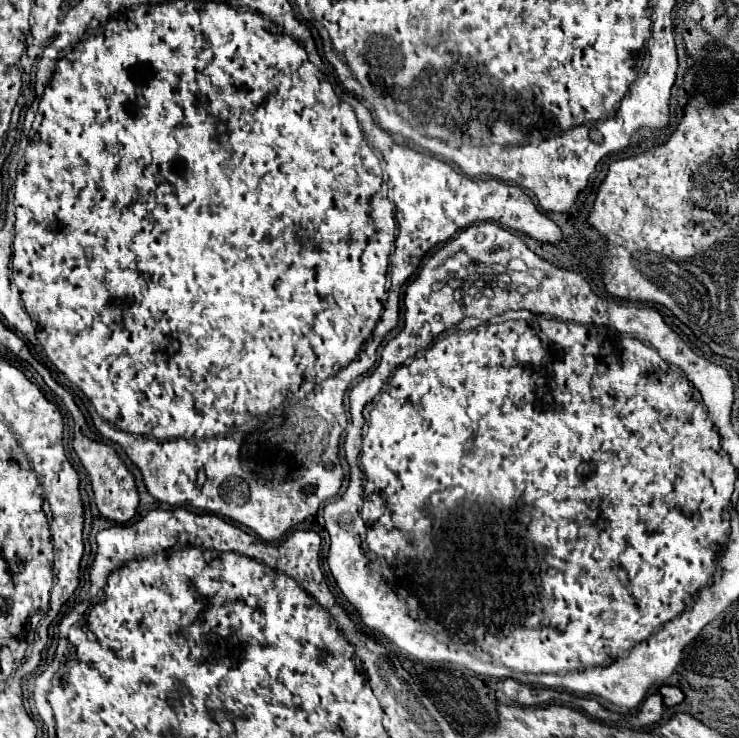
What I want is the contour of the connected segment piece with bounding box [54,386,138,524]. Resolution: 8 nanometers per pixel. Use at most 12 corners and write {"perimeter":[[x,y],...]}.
{"perimeter":[[54,390],[74,418],[74,450],[96,506],[114,522],[136,514],[134,476],[96,436],[70,392]]}

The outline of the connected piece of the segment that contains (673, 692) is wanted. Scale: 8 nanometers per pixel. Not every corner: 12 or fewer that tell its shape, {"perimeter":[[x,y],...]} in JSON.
{"perimeter":[[660,686],[662,702],[676,706],[684,694],[676,686]]}

